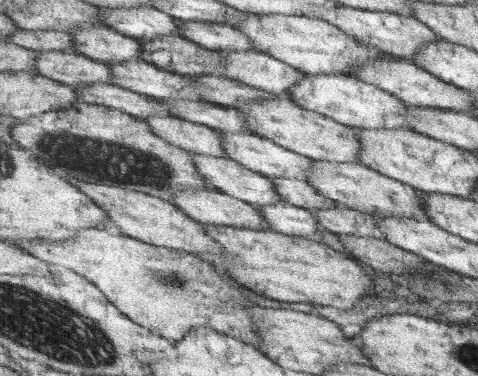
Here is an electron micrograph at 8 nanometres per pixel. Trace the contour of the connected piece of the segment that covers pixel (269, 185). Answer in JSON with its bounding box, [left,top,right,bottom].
[193,154,282,208]

